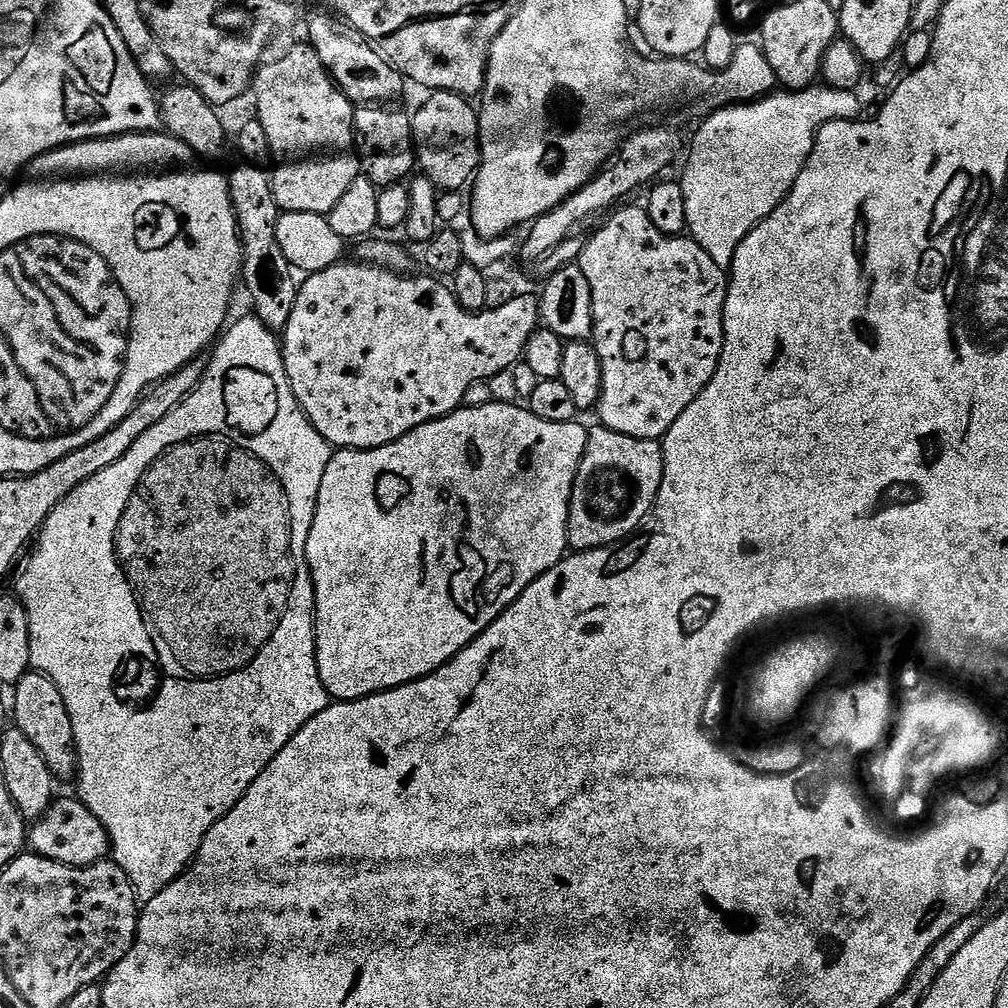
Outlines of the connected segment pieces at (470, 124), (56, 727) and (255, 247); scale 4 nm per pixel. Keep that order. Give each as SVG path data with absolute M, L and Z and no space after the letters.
M433 91L432 96L417 112L411 113L412 142L416 145L416 158L419 171L441 193L460 192L473 183L480 168L480 118L475 107L471 108L465 97L457 92Z
M30 670L14 685L16 697L12 700L12 716L14 727L22 730L30 743L42 754L42 762L52 771L57 781L71 781L77 775L76 743L74 742L74 726L70 726L70 714L66 714L66 702L62 702L62 694L58 694L58 686L50 682L40 672Z
M240 162L233 172L227 173L228 189L232 195L232 205L236 221L240 227L240 244L244 248L244 271L242 273L243 287L248 287L248 296L252 299L254 315L257 316L272 333L283 333L286 322L290 318L290 310L294 310L296 293L298 291L298 280L295 280L294 269L288 264L280 245L278 244L278 226L281 210L276 204L272 193L272 177L263 167Z

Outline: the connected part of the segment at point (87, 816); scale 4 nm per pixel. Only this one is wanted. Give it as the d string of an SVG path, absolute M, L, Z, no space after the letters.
M75 795L53 799L46 814L39 816L27 829L26 844L37 856L75 868L89 868L110 856L108 835L102 822L98 822L98 818L94 818Z

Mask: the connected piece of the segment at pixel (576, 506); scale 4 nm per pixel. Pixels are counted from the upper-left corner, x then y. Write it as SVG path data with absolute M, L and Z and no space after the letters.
M593 427L572 487L568 515L568 547L578 552L609 548L631 537L647 520L664 477L664 449L660 440L643 440Z

